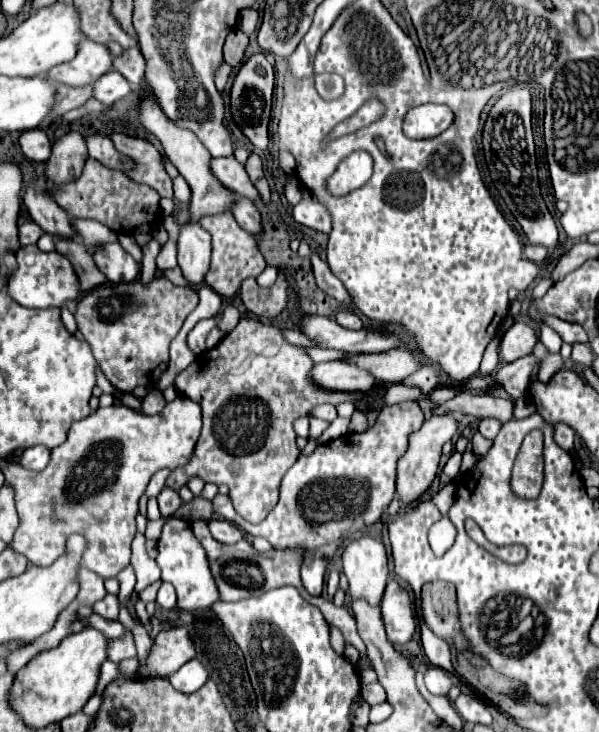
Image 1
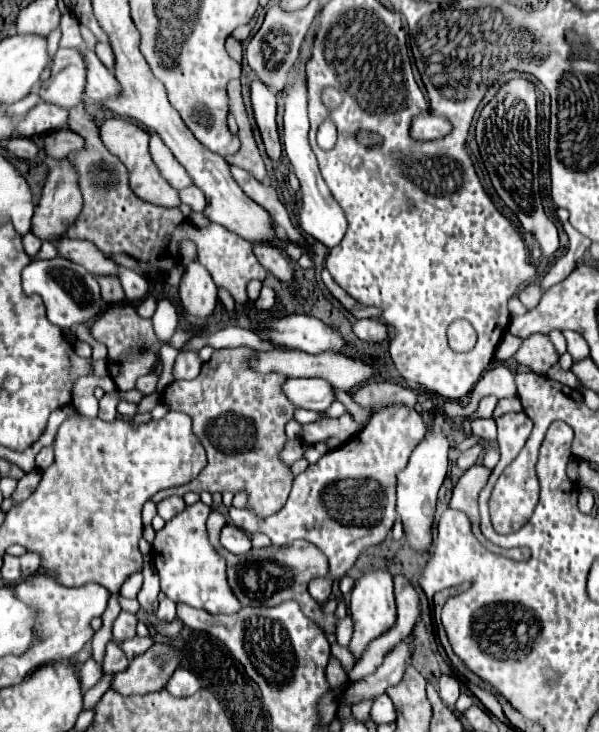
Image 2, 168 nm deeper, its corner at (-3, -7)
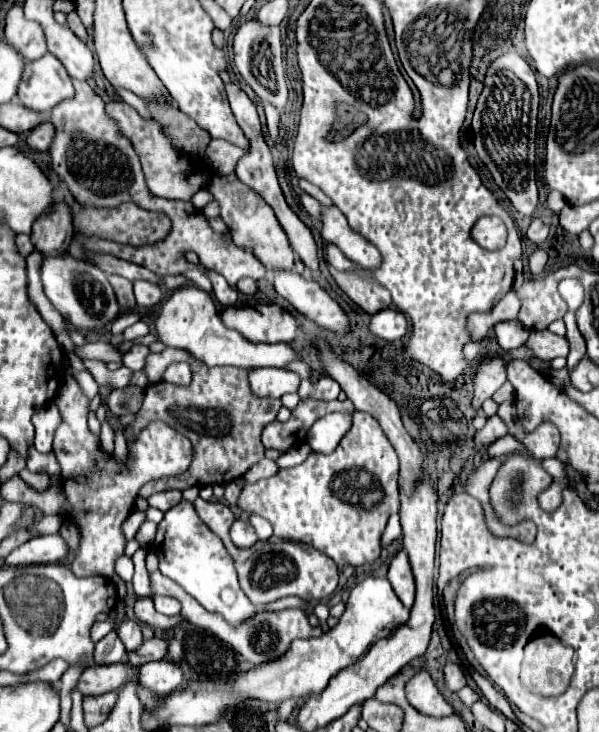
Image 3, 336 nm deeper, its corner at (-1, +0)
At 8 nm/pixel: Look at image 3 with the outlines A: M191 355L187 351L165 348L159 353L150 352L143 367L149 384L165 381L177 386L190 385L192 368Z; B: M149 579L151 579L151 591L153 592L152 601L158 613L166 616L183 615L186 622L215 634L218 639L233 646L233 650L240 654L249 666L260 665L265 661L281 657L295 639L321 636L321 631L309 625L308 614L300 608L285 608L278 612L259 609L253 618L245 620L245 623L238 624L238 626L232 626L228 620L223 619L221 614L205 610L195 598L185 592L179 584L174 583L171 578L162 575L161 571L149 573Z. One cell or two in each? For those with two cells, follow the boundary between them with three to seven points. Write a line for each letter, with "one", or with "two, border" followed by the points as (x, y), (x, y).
A: two, border (189, 362), (173, 362), (162, 373), (162, 379)
B: two, border (153, 596), (157, 594), (173, 596), (180, 602), (180, 613)

